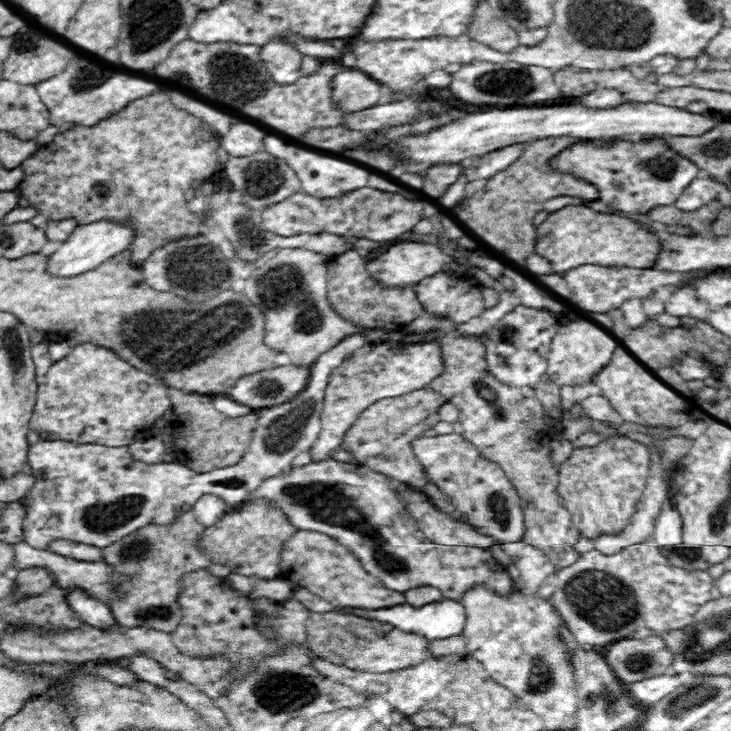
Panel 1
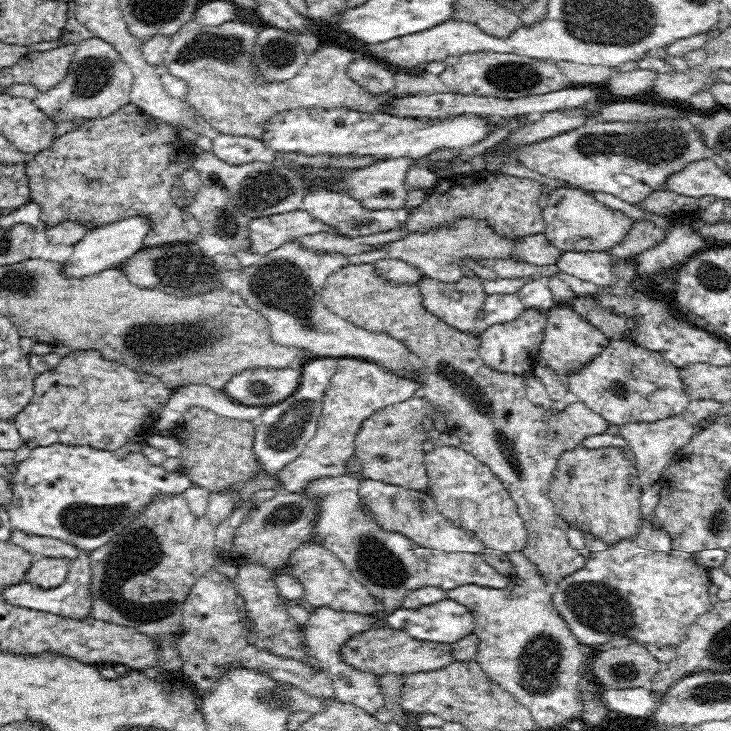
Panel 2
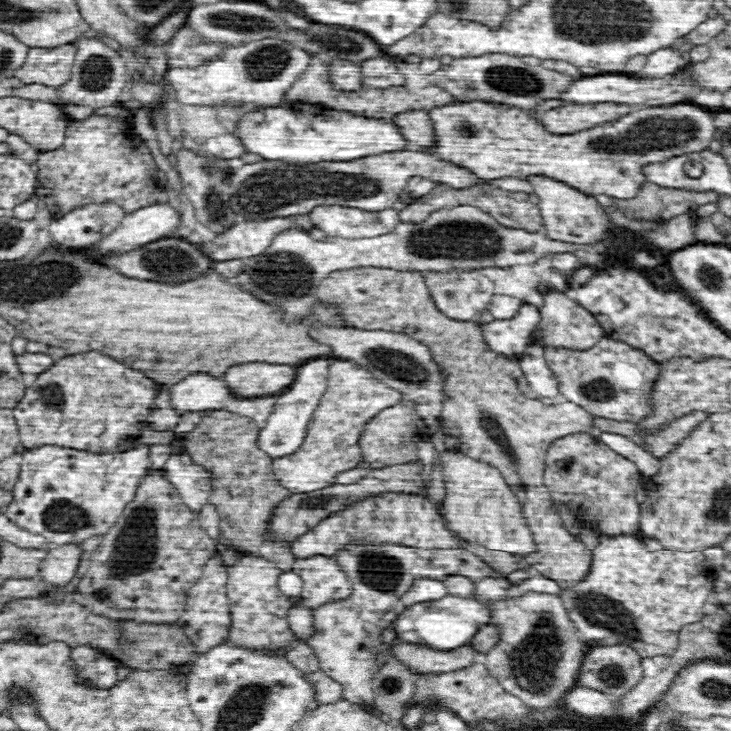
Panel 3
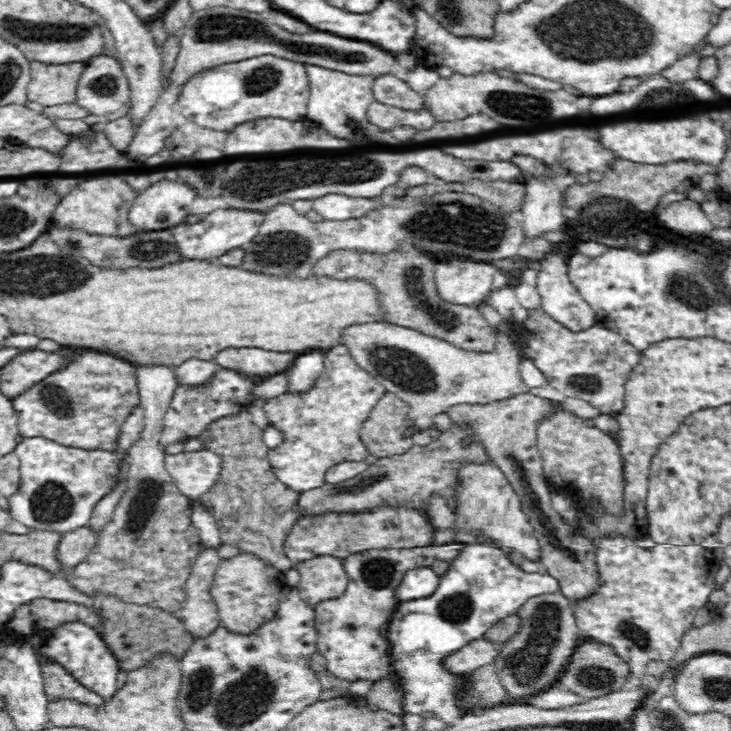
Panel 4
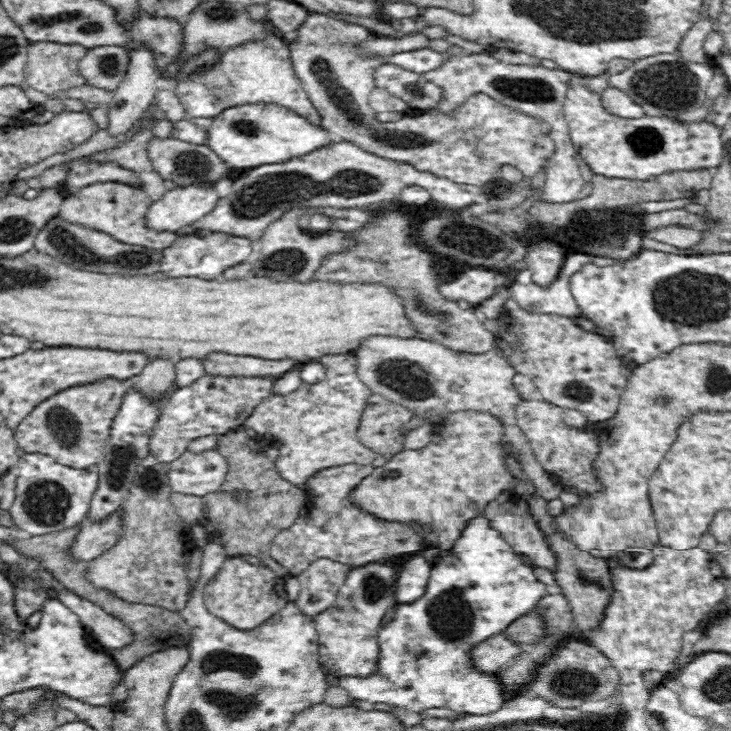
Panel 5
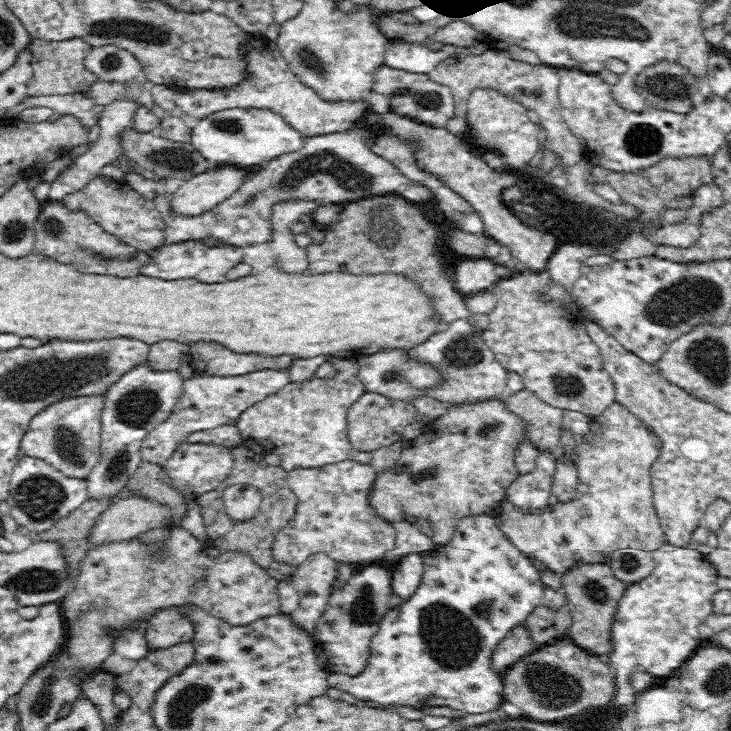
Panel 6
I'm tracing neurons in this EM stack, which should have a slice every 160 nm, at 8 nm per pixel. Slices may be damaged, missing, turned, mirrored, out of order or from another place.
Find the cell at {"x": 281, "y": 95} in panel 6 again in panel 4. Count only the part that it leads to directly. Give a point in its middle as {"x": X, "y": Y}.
{"x": 223, "y": 97}

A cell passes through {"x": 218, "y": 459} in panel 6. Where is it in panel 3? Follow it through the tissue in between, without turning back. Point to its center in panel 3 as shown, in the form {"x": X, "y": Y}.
{"x": 194, "y": 483}

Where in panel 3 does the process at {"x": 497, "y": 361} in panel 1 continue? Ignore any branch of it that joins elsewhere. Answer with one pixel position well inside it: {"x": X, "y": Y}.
{"x": 511, "y": 338}

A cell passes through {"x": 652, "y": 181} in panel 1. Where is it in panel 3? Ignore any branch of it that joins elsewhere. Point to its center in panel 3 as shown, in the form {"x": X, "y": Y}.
{"x": 493, "y": 142}

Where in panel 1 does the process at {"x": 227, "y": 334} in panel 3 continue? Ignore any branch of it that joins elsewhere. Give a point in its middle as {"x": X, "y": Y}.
{"x": 205, "y": 348}

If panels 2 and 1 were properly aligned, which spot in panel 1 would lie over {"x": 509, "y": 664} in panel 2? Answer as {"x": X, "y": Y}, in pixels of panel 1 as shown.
{"x": 512, "y": 659}

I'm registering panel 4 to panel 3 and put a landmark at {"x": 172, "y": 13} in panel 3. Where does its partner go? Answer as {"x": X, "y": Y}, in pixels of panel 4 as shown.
{"x": 173, "y": 25}

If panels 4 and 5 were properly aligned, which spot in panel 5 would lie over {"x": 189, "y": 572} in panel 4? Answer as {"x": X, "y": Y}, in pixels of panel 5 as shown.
{"x": 190, "y": 577}

